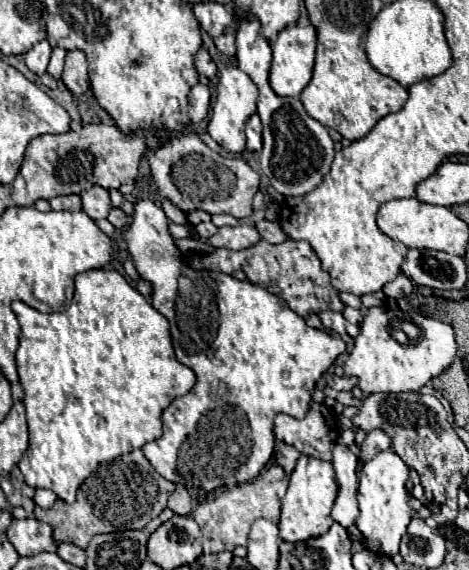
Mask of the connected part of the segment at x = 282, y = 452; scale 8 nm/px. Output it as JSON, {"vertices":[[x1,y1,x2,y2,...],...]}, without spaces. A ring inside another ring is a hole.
{"vertices":[[281,443,279,451,275,453,275,461,285,469,287,475,291,475,291,471,295,469,295,463,297,463,299,457,301,457,301,453,295,447,289,447,285,443]]}

